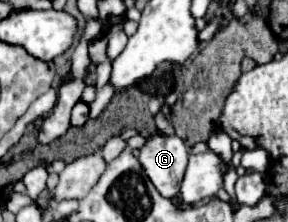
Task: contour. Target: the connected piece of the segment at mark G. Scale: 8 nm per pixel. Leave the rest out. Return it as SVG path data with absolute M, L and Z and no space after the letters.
M154 135L140 149L138 161L152 179L158 193L166 199L176 199L186 171L188 149L180 137Z

